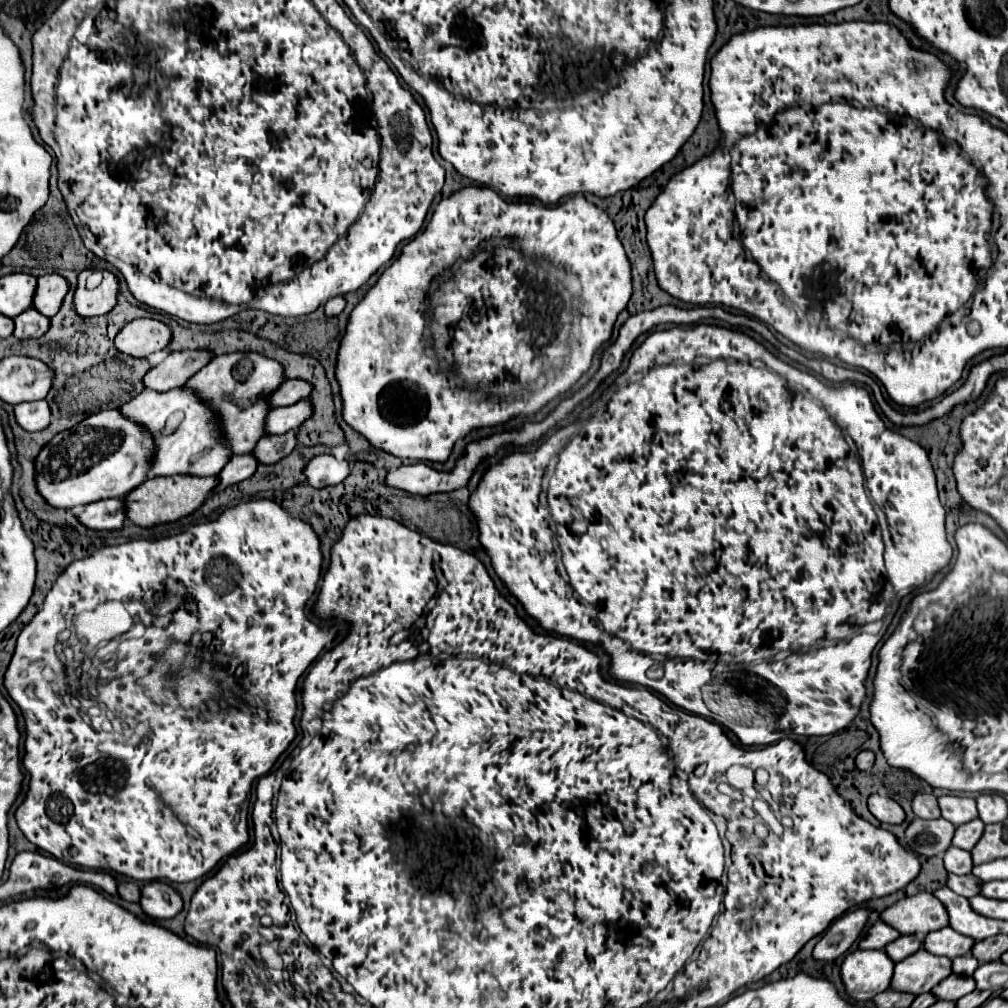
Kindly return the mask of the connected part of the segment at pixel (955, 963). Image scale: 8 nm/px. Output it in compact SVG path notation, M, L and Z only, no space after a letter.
M966 954L966 956L958 956L952 960L952 972L958 974L958 976L972 976L974 968L978 966L978 962L974 960L972 954Z

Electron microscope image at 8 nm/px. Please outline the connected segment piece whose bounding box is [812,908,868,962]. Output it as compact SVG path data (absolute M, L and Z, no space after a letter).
M858 908L852 912L846 912L844 916L840 916L820 938L820 942L814 946L812 956L816 960L836 960L838 956L842 956L860 936L864 924L868 918L868 910Z

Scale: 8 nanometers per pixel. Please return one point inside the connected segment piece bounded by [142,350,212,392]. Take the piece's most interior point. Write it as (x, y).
(179, 366)

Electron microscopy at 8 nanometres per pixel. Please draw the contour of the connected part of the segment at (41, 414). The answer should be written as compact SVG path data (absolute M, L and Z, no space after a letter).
M44 400L16 404L14 406L14 416L16 416L16 422L26 432L38 432L38 430L46 428L50 424L50 420L52 420L50 408L48 408L48 404Z

